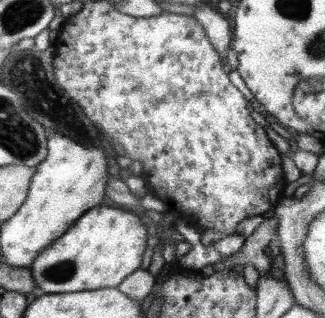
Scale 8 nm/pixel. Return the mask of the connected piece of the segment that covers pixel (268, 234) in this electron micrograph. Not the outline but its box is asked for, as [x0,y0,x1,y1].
[232,217,280,277]

